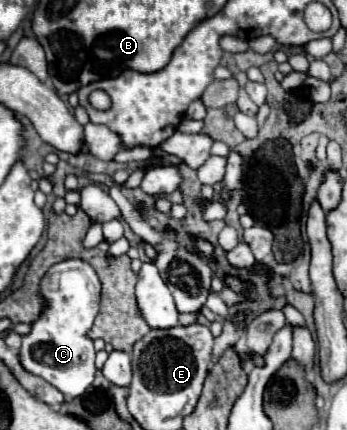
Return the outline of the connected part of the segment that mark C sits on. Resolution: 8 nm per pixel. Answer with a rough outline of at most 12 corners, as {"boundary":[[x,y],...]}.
{"boundary":[[82,259],[40,279],[24,369],[68,399],[96,375],[102,285]]}

